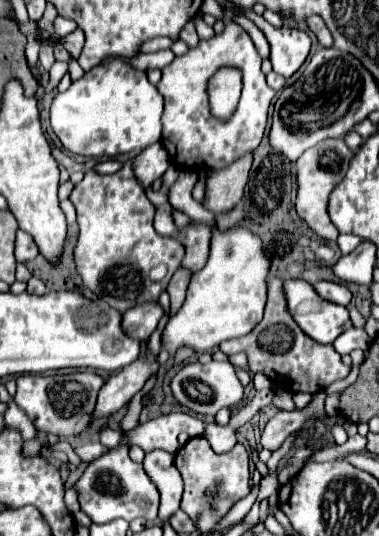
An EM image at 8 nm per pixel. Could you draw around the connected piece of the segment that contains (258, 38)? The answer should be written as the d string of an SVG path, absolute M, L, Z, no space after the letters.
M233 16L233 20L247 30L247 34L251 36L251 40L253 40L253 44L255 44L259 56L261 56L263 60L267 60L267 58L269 58L269 44L267 44L263 32L261 32L251 20L245 20L245 16Z

